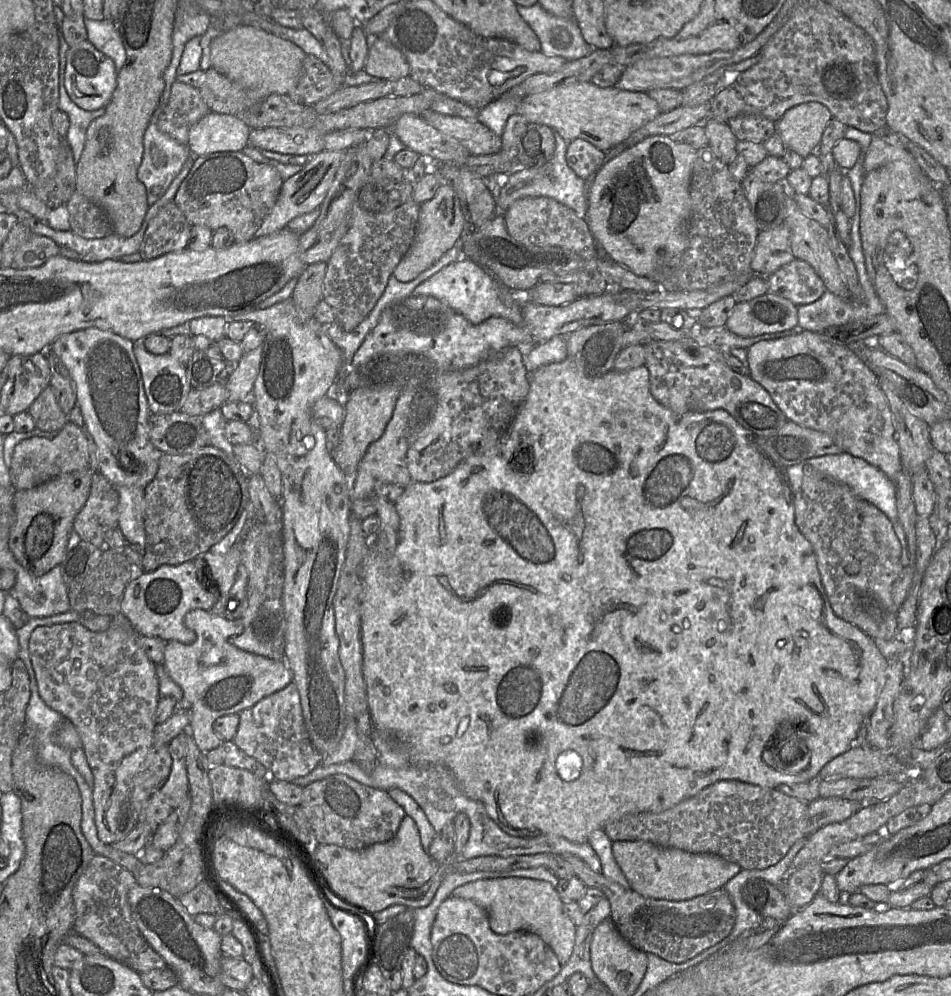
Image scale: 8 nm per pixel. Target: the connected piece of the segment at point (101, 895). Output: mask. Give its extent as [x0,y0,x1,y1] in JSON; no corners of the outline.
[71,854,168,973]

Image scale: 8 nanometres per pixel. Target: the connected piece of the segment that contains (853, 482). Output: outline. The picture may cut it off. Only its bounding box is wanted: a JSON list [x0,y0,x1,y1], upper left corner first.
[784,452,909,567]

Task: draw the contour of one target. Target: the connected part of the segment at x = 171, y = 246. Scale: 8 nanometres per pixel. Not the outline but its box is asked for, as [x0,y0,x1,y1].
[138,201,191,260]

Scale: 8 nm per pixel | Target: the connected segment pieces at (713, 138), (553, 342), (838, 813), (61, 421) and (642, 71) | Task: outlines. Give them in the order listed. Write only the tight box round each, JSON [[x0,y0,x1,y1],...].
[[702,119,738,165],[522,334,568,376],[808,797,863,833],[29,386,68,432],[615,12,786,93]]

